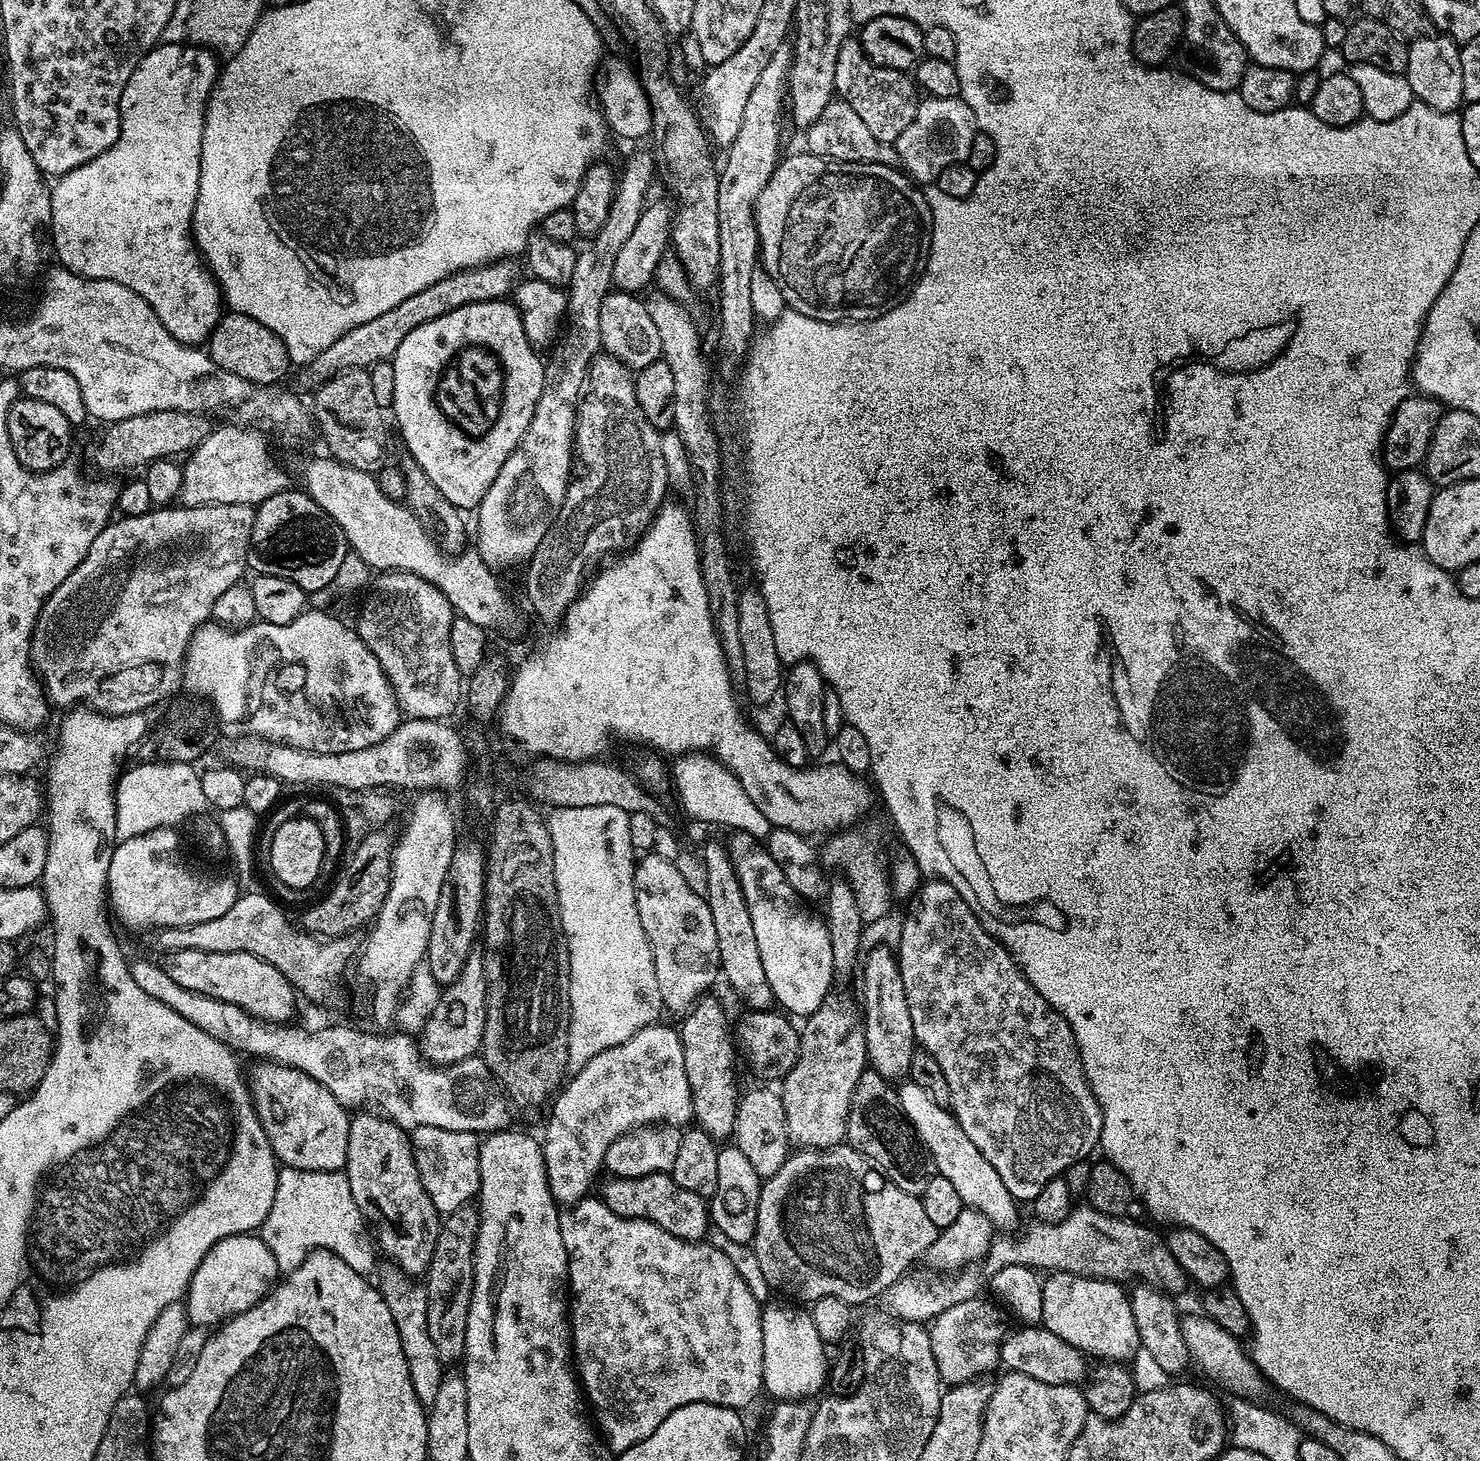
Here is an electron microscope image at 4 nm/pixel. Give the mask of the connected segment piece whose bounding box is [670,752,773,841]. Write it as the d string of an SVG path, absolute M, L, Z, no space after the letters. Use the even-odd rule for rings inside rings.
M690 752L675 757L670 764L670 780L676 783L676 792L680 795L680 804L684 812L692 820L701 820L704 824L721 824L732 832L745 832L753 838L763 841L773 830L771 822L746 798L746 790L732 771L711 754L703 752Z

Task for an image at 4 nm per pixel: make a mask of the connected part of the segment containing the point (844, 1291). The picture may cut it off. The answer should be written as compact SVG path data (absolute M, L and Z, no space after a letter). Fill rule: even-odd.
M841 1142L834 1148L822 1148L819 1150L796 1150L789 1155L788 1160L782 1166L782 1170L778 1170L778 1174L767 1177L760 1185L760 1197L758 1198L758 1222L754 1230L754 1238L752 1239L752 1249L754 1254L758 1254L758 1262L762 1269L762 1278L766 1278L769 1289L773 1293L785 1292L788 1296L793 1296L793 1301L811 1302L829 1296L830 1298L842 1298L842 1302L846 1302L849 1306L857 1306L856 1304L864 1304L867 1300L883 1297L890 1286L894 1286L894 1282L898 1282L913 1267L918 1256L923 1257L931 1244L936 1241L938 1230L934 1226L934 1222L930 1222L930 1218L926 1214L926 1210L922 1210L922 1202L919 1196L911 1196L906 1194L906 1190L898 1190L898 1186L894 1186L894 1182L890 1182L876 1168L872 1167L872 1163L868 1161L862 1154L858 1154L858 1150L849 1148L847 1143Z

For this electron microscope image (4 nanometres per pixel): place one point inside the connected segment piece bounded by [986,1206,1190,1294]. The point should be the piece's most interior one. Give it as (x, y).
(1088, 1243)

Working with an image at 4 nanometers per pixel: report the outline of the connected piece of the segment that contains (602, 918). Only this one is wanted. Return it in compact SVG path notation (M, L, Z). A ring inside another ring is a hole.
M617 806L555 807L547 815L554 848L554 882L560 921L570 958L570 1014L567 1071L575 1074L590 1058L629 1040L647 1024L655 1024L665 1011L654 974L654 954L638 918L634 901L636 853L630 843L630 814Z

